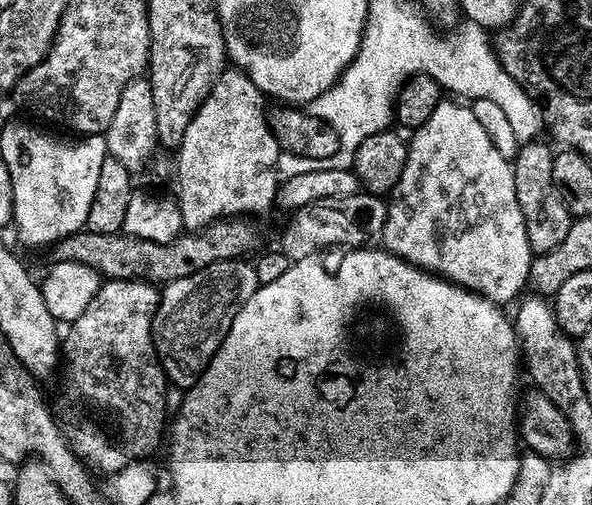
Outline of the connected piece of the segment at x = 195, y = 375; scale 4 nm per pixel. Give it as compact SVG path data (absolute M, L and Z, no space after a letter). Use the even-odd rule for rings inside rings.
M248 260L216 261L195 275L175 279L160 290L153 316L153 346L166 378L181 391L191 388L211 363L235 315L259 288L257 270Z

